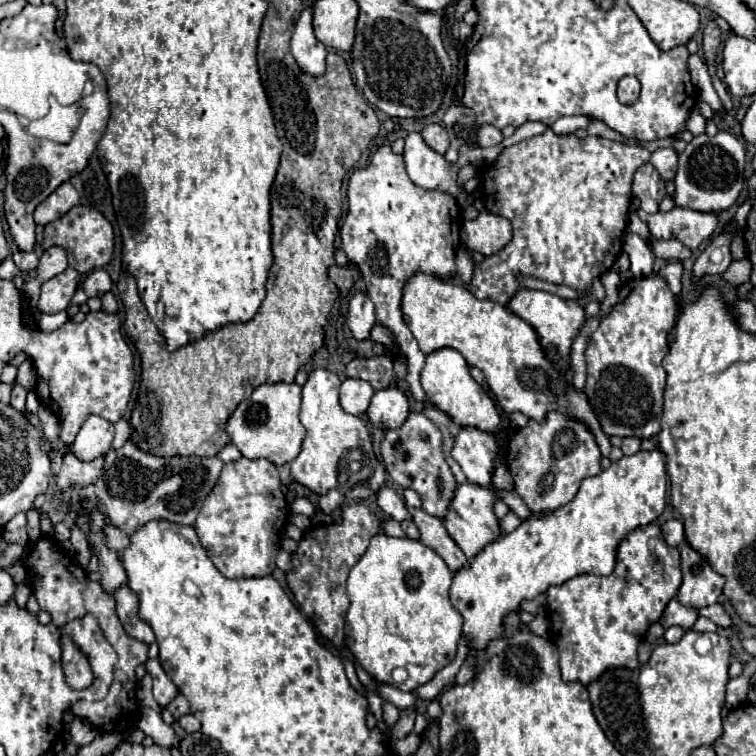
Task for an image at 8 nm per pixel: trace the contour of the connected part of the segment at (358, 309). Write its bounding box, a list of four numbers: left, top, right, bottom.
[346,290,376,340]

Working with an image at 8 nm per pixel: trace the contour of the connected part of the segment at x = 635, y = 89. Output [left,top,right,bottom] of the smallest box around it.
[617,76,640,104]

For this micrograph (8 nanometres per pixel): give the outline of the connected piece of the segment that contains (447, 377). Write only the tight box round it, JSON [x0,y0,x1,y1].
[420,348,500,432]

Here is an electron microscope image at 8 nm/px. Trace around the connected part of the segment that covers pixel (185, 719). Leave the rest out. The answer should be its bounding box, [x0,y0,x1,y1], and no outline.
[178,714,200,734]

